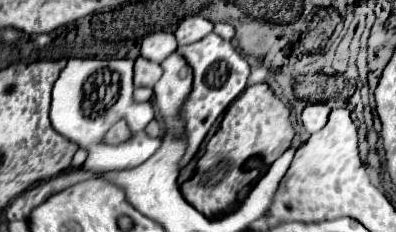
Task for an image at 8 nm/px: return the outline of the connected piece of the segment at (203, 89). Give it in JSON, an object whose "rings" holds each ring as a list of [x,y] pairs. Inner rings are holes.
{"rings":[[[208,34],[200,42],[180,46],[178,54],[182,54],[182,58],[186,58],[186,62],[194,70],[194,88],[184,106],[184,118],[188,130],[188,152],[180,162],[180,166],[184,166],[196,154],[204,136],[220,118],[220,114],[228,108],[228,104],[244,92],[250,74],[250,64],[234,50],[234,46],[228,40],[222,40],[218,34]]]}

